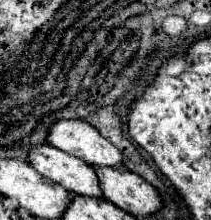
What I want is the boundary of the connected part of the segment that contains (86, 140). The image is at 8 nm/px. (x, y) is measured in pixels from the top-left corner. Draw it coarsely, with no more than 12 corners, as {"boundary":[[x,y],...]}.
{"boundary":[[62,119],[48,143],[92,167],[124,169],[124,155],[90,123]]}

